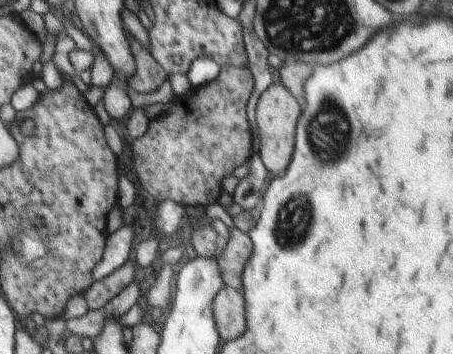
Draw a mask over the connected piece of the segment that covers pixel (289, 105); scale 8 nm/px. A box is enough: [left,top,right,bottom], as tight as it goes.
[255,82,300,177]

